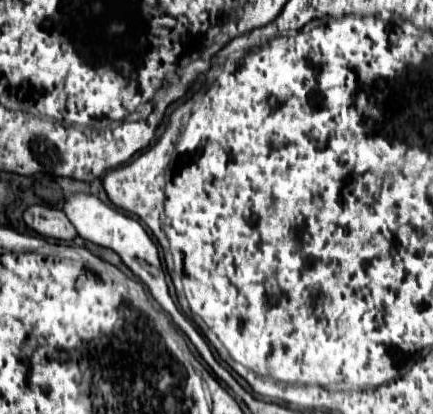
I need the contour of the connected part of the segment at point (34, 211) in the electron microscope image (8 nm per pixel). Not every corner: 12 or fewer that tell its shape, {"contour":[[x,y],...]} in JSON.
{"contour":[[44,205],[24,211],[38,235],[68,241],[76,229],[64,211]]}

